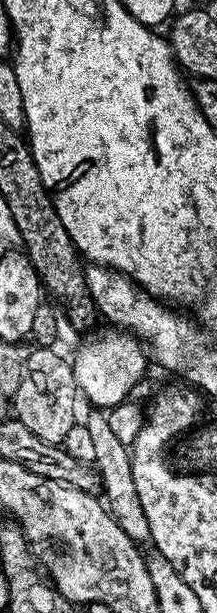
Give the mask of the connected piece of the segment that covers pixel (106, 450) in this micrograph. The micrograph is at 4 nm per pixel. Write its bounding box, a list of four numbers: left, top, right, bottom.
[83,409,150,544]

